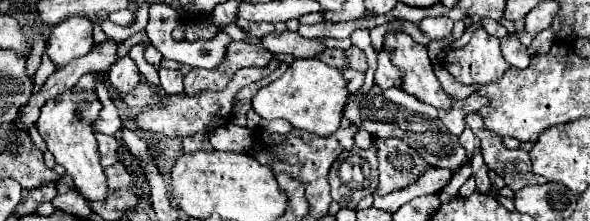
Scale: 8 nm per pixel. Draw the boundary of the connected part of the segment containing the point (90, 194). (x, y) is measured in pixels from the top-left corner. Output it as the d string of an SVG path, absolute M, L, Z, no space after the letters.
M64 92L60 98L46 100L46 104L42 106L42 114L36 122L40 136L44 138L48 150L56 158L56 164L66 168L66 174L74 180L76 192L86 202L106 200L108 196L108 182L106 182L104 168L100 166L94 128L90 124L90 120L98 118L100 110L102 110L102 104L98 102L98 96L94 92L84 92L84 94Z

